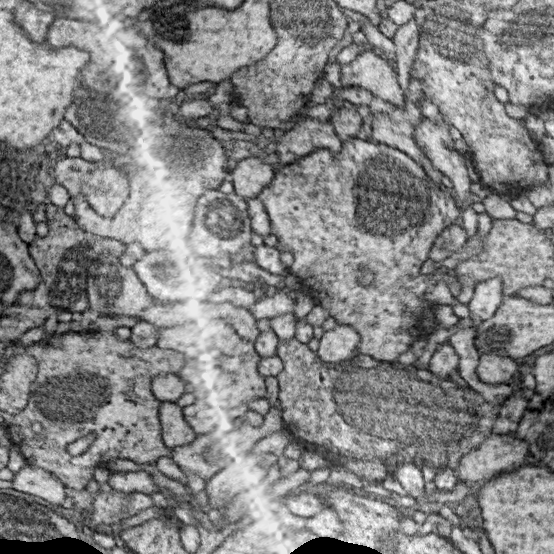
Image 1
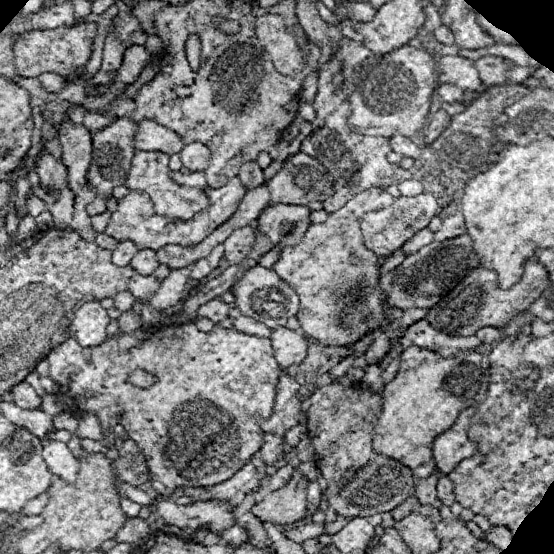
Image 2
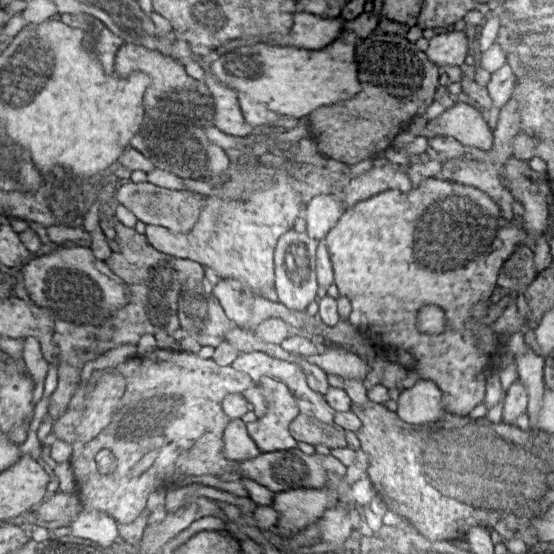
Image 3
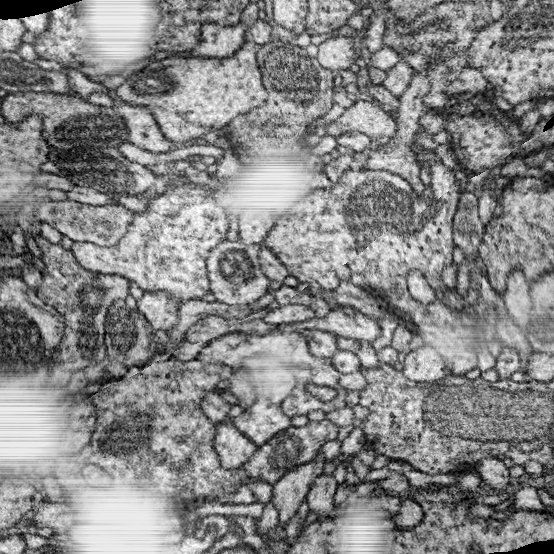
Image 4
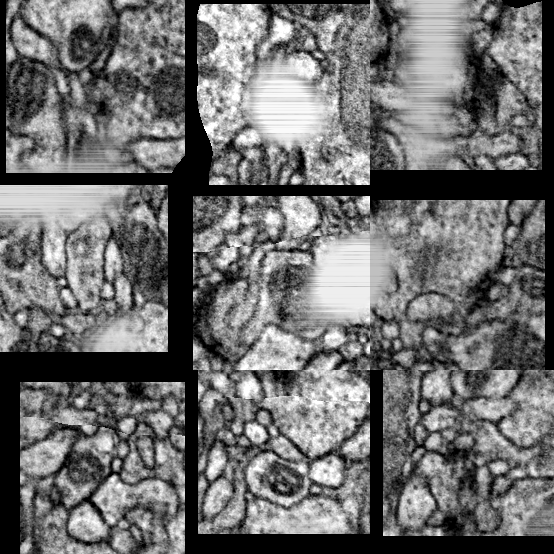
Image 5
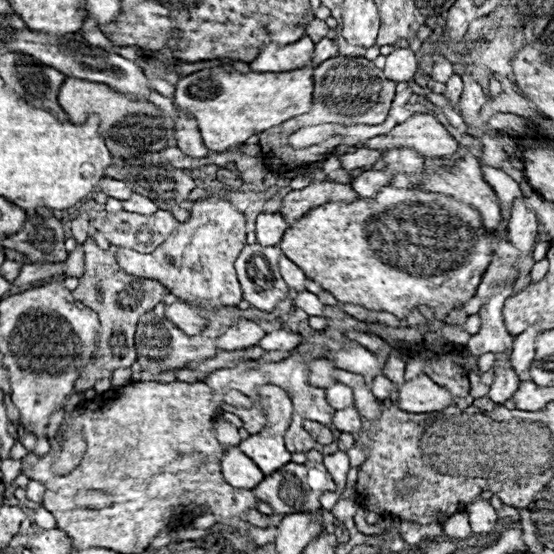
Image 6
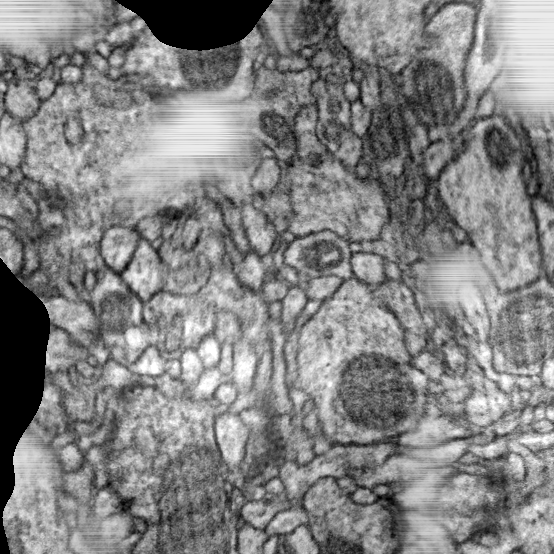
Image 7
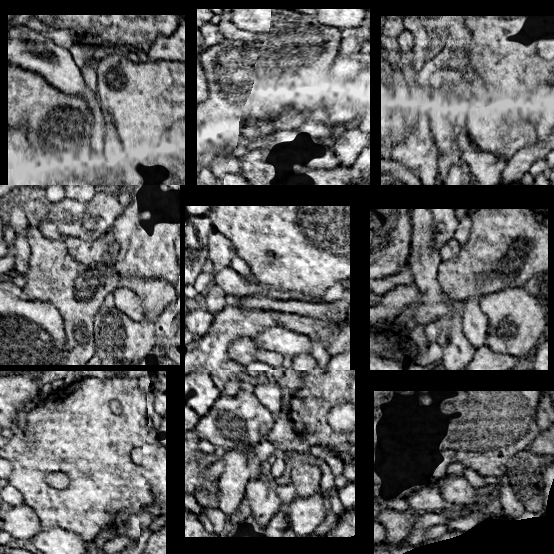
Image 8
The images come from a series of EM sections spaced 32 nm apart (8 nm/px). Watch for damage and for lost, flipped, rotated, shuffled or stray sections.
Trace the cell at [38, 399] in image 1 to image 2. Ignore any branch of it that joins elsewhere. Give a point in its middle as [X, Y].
[238, 105]

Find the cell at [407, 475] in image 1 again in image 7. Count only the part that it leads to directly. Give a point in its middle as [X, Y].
[116, 528]

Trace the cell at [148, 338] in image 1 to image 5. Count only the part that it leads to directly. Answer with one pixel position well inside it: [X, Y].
[520, 207]

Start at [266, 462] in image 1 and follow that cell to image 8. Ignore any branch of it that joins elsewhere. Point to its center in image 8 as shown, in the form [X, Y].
[262, 501]

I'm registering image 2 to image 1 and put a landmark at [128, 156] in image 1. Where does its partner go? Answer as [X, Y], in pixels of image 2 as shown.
[397, 264]

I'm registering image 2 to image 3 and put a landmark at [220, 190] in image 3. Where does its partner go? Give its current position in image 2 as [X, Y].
[372, 280]

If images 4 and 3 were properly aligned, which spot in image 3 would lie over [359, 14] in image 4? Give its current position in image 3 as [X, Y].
[477, 11]

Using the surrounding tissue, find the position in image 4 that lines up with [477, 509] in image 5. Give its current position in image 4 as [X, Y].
[427, 301]

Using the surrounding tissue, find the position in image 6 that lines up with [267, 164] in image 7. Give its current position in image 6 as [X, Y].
[170, 314]

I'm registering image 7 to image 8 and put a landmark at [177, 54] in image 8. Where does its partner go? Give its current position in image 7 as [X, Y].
[546, 247]

